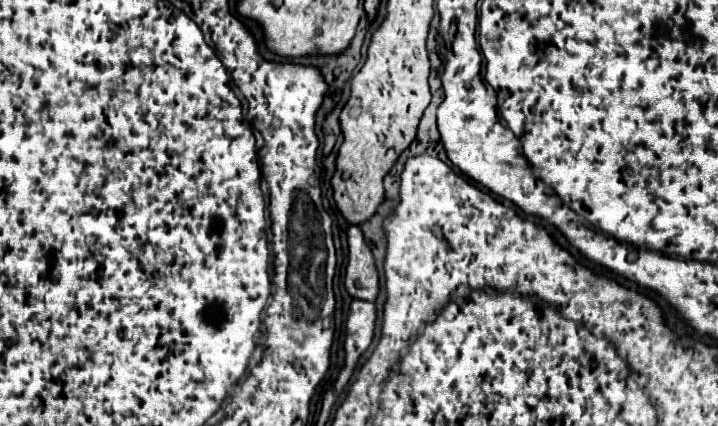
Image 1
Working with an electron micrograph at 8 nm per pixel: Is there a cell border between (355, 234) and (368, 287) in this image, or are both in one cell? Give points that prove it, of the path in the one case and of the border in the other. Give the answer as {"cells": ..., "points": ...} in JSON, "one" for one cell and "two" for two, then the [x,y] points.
{"cells":"one","points":[[363,260]]}

